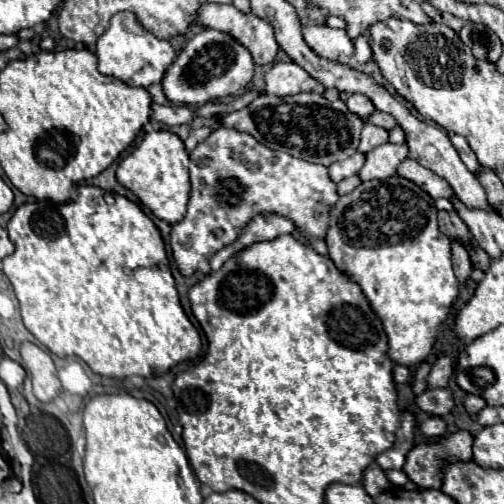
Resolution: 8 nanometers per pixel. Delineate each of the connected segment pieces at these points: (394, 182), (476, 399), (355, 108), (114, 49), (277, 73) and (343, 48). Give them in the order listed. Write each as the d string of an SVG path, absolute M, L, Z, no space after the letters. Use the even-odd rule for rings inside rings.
M406 178L362 182L354 192L342 196L330 210L326 234L328 256L340 272L346 272L362 286L372 310L382 320L388 336L388 358L400 366L418 366L432 350L438 332L448 318L460 286L452 270L450 240L438 230L434 200Z
M468 394L466 400L464 400L464 408L474 416L478 410L482 410L486 406L486 402L480 398L480 396L474 396L474 394Z
M352 94L348 100L348 110L362 116L362 120L366 120L366 116L370 116L370 112L374 112L374 106L370 104L370 100L366 100L366 96L362 94Z
M118 12L112 16L106 32L98 38L96 56L98 56L98 70L102 74L120 78L122 82L132 86L148 88L150 84L162 80L164 72L174 60L174 50L168 40L160 40L152 32L144 30L134 12Z
M276 62L266 72L266 94L290 96L300 92L324 92L322 84L314 80L304 68L294 62Z
M326 24L322 26L302 26L302 34L306 44L318 52L318 56L326 56L328 60L348 64L354 54L354 44L348 38L346 30L330 28Z

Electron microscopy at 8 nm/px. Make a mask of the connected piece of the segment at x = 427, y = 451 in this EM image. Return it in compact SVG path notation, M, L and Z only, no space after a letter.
M458 430L454 436L444 438L436 444L418 444L414 446L408 456L406 456L406 464L404 464L404 472L406 476L418 486L418 488L440 488L442 486L442 478L440 478L440 470L450 462L450 460L470 460L472 456L472 442L474 436L468 430Z

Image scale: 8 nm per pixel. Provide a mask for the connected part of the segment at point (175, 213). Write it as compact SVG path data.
M156 130L148 132L142 142L134 148L132 154L128 154L116 168L116 180L132 190L144 206L148 206L154 216L160 220L166 220L168 224L176 224L184 218L188 198L190 198L190 176L188 176L188 152L184 148L184 142L168 132L168 130Z

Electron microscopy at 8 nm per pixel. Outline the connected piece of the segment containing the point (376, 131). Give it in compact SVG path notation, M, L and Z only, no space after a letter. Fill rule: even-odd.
M366 124L366 128L362 130L358 152L368 154L370 150L374 150L376 146L386 144L386 142L388 142L388 130L384 130L380 126L374 126L374 124Z

